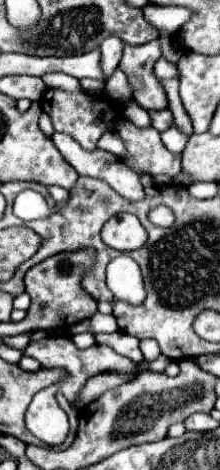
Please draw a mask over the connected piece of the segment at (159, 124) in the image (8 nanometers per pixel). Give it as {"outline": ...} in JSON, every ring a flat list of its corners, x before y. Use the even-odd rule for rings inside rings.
{"outline":[[165,109,165,111,151,111,149,115,151,115,153,127,157,131,167,131,169,127,173,127,173,115,171,115,169,109]]}

